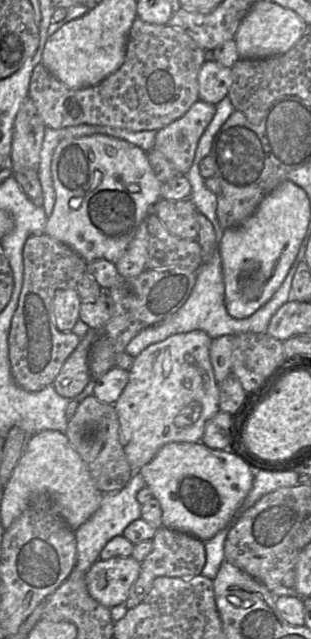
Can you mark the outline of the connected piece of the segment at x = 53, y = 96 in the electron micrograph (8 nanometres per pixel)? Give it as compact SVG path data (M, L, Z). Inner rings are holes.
M138 17L134 20L126 43L126 52L125 58L118 70L114 73L106 77L103 81L95 86L90 86L82 89L73 89L65 86L61 83L55 76L53 76L46 67L39 63L35 66L29 86L29 98L33 101L34 105L37 108L37 111L43 120L46 127L52 129L62 129L71 126L77 126L82 124L89 124L89 125L101 125L101 126L110 126L114 128L120 128L130 131L158 131L171 122L177 120L178 118L182 117L189 108L197 101L199 101L199 86L198 86L198 73L205 62L205 50L199 47L195 41L184 33L182 30L174 28L169 25L157 25L157 24L150 24L147 22L142 21Z

